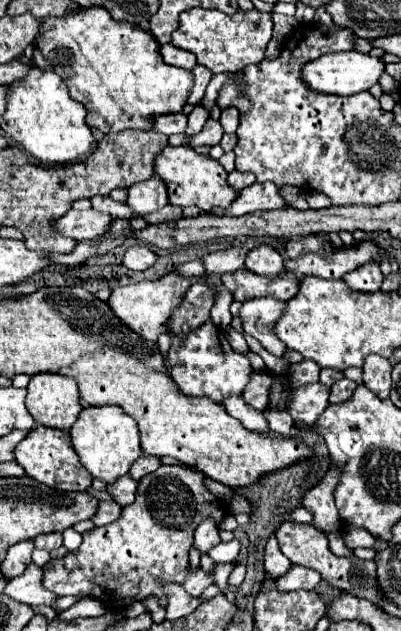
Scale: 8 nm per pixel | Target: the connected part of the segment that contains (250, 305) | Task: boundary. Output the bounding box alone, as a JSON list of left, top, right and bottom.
[240,298,286,356]

